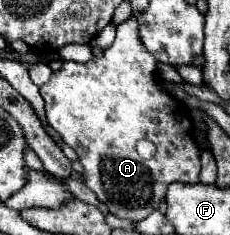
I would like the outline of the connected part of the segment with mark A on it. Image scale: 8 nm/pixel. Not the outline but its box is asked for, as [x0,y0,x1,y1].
[41,18,201,218]

